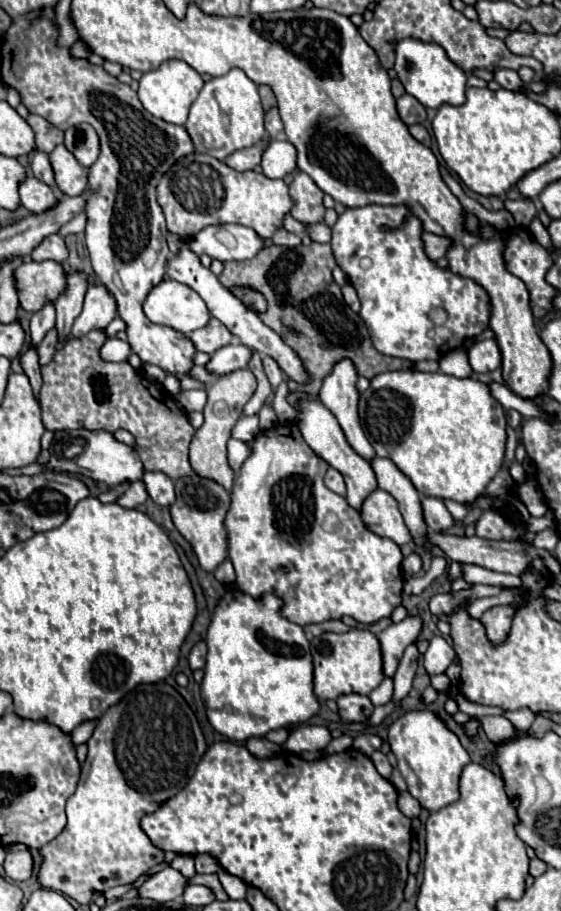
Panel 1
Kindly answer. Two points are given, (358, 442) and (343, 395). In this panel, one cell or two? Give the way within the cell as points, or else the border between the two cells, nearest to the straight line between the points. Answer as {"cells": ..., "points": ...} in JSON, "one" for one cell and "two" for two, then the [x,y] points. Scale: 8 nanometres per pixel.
{"cells":"one","points":[[350,421]]}

